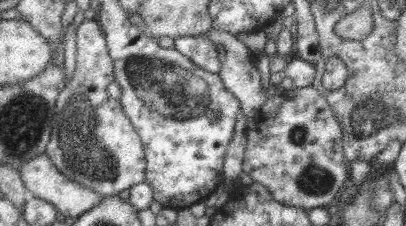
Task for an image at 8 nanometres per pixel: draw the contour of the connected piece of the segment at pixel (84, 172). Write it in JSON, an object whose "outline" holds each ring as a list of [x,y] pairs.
{"outline":[[[84,19],[75,30],[77,48],[75,69],[56,97],[55,114],[51,120],[51,131],[45,153],[64,176],[102,197],[107,197],[145,180],[145,154],[138,133],[121,109],[121,104],[106,95],[106,86],[114,81],[114,73],[113,62],[108,54],[101,26],[93,19]]]}

